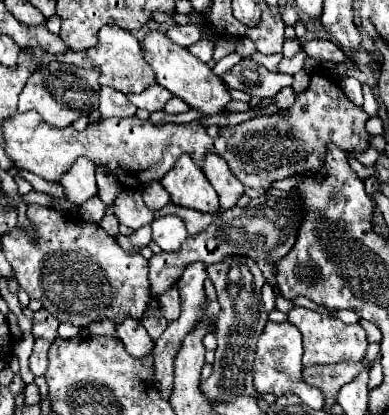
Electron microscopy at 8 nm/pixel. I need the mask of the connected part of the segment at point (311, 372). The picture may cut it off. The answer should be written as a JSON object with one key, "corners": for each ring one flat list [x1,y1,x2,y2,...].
{"corners":[[341,363,341,365,331,365,331,367,305,367,305,381,309,381,309,385,319,387,323,391,325,397,337,399,337,391,349,383,353,379,355,373,359,373,361,369,371,369,369,365,361,363]]}

